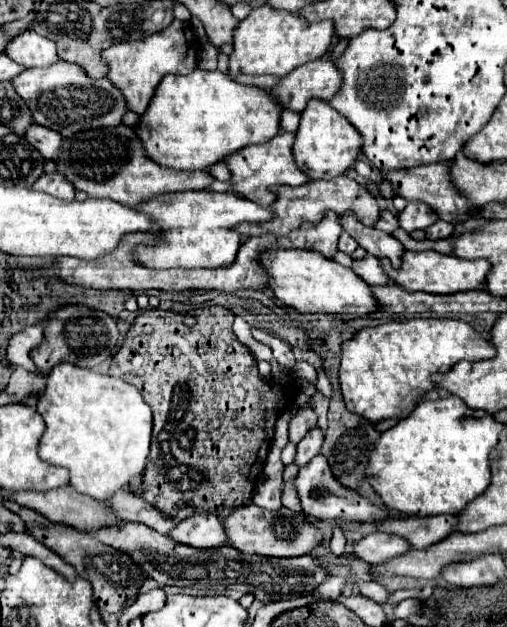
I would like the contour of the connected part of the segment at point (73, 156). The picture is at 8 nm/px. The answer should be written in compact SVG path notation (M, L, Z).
M117 125L111 129L87 129L65 139L59 159L59 171L89 197L113 199L123 205L137 207L151 199L151 195L163 195L173 191L207 189L215 177L209 171L177 171L163 167L145 155L141 139L133 127Z

